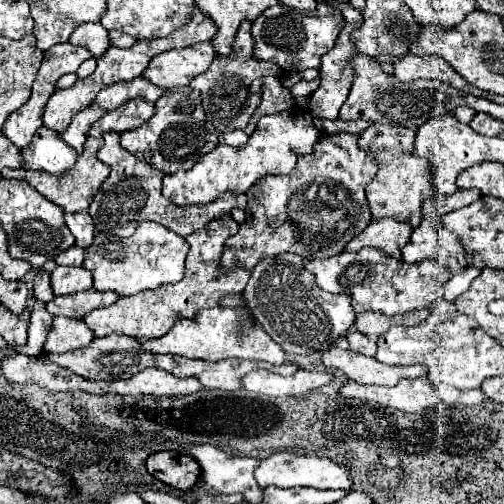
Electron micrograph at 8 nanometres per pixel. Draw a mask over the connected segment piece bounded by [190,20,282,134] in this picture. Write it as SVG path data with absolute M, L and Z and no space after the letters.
M242 20L240 28L234 36L232 54L216 56L214 62L210 64L208 72L204 72L202 76L196 76L190 82L190 86L202 94L202 106L206 110L206 118L210 118L210 122L214 122L214 126L220 134L224 134L226 130L244 128L250 122L252 112L260 104L262 76L280 76L282 74L282 70L278 70L278 66L268 64L268 62L258 62L252 58L254 40L250 34L250 24L252 24L250 20Z

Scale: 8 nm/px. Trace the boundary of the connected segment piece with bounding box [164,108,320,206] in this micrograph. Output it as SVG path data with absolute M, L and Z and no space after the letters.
M292 108L262 116L244 146L232 148L228 144L220 144L210 154L202 156L190 170L178 170L176 174L164 176L164 194L178 206L214 202L226 190L242 194L264 176L290 174L300 154L312 154L312 146L318 136L320 132L314 128L308 108Z

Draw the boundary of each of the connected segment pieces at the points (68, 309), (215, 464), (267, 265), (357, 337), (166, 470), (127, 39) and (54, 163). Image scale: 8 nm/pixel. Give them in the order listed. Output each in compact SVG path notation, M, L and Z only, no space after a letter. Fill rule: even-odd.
M90 288L86 292L76 292L76 294L66 294L66 296L54 296L46 304L46 310L52 316L84 318L90 310L110 306L116 300L118 300L118 296L114 292L98 292L98 290Z
M190 444L188 454L198 462L200 470L202 470L200 480L204 484L208 484L210 488L214 488L216 492L220 492L220 494L238 492L248 502L260 502L262 500L262 488L254 480L254 470L256 470L260 460L248 458L248 456L228 456L226 452L214 448L214 446L208 446L208 444Z
M290 252L260 260L252 270L248 286L244 288L244 298L256 322L260 322L266 334L288 354L328 350L356 318L350 306L350 294L326 294L316 286L312 272L304 268L304 258ZM326 328L330 330L330 336L326 336Z
M354 328L348 332L346 340L348 340L348 348L350 348L350 350L354 350L354 352L358 352L358 354L364 354L364 356L374 356L376 340L362 336L362 334L360 334L358 330L354 330Z
M156 452L146 460L148 472L178 490L190 490L198 482L198 466L188 454Z
M112 30L108 32L108 38L110 38L110 44L116 46L116 48L130 48L136 40L124 32L118 32L118 30Z
M42 126L34 142L22 150L22 168L44 170L50 174L62 174L74 166L76 154L58 138L58 132Z

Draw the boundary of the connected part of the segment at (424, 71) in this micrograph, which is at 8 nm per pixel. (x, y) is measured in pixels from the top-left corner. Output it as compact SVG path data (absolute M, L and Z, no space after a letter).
M408 54L402 60L398 60L394 66L396 66L394 76L400 82L410 82L410 80L418 80L418 78L434 78L442 84L452 86L452 88L458 88L458 90L464 90L464 92L476 92L476 94L480 94L488 100L496 98L490 92L480 92L474 86L470 86L448 62L442 62L440 58L434 58L434 56L422 58L422 56Z

